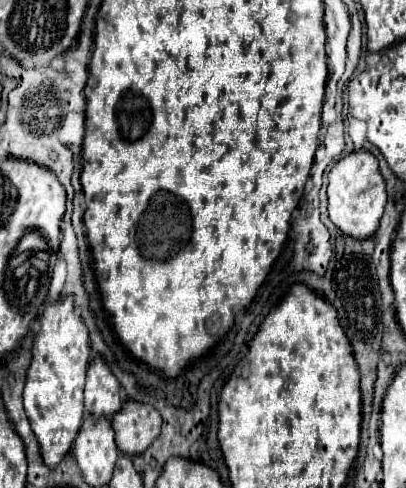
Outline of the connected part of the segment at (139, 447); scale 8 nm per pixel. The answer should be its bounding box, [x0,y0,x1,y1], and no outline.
[112,401,162,457]

